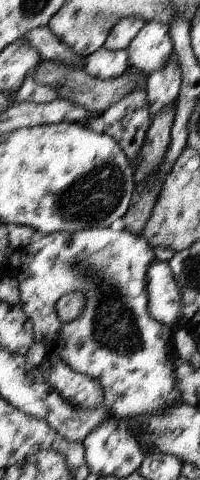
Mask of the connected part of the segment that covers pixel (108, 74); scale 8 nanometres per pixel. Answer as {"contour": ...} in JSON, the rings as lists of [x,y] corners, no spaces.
{"contour":[[[103,47],[87,56],[84,71],[98,79],[112,79],[120,77],[129,65],[128,50],[106,51]]]}

